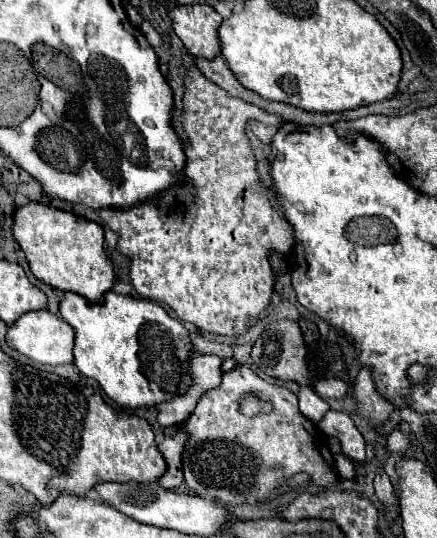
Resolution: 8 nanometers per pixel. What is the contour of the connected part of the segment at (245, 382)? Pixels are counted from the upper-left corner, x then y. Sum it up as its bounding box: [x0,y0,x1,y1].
[164,366,338,504]

